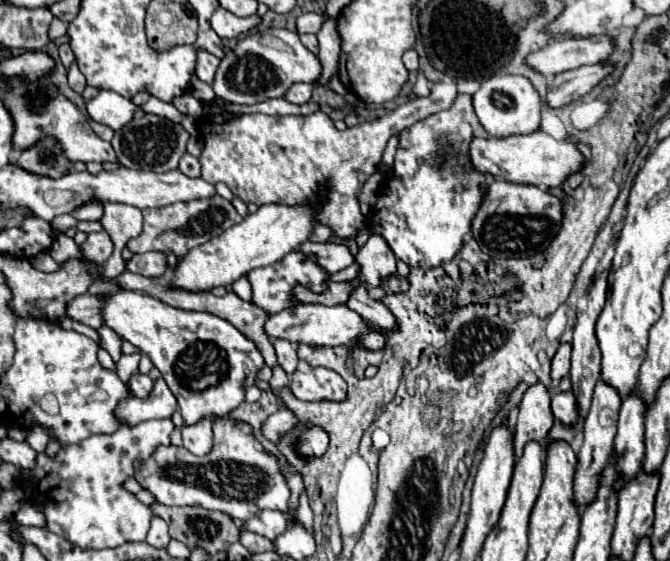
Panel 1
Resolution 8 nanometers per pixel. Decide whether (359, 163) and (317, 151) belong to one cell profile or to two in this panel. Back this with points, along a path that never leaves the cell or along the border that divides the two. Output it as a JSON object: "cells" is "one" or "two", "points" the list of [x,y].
{"cells":"one","points":[[335,167]]}

